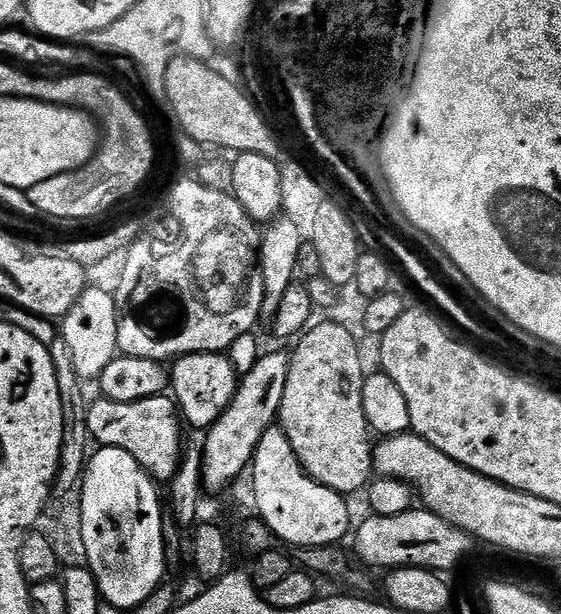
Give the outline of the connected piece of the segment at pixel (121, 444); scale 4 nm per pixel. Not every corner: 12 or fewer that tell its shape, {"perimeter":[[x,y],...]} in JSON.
{"perimeter":[[101,397],[88,433],[122,448],[157,483],[182,457],[182,418],[171,397]]}

